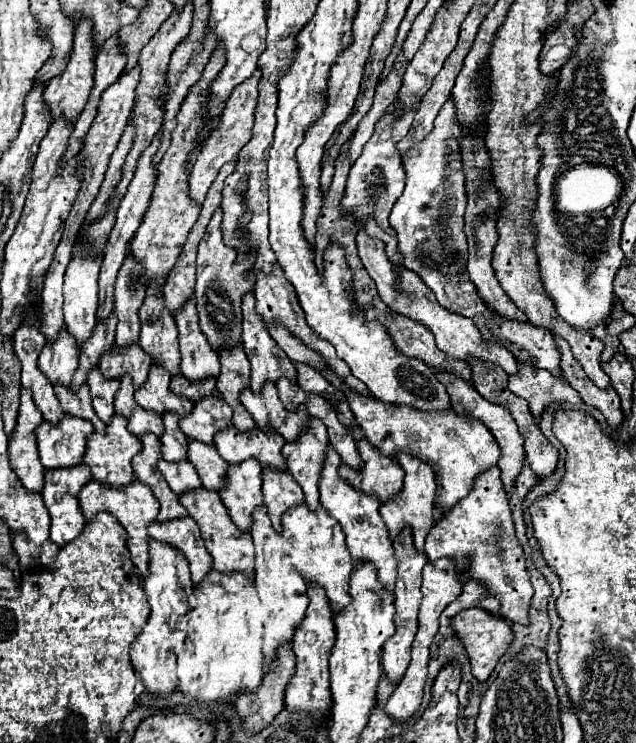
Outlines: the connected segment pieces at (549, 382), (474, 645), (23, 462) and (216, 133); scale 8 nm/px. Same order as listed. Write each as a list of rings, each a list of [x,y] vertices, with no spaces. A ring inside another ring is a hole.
[[[518,365],[518,375],[510,375],[508,389],[526,399],[536,421],[542,419],[542,413],[548,405],[582,405],[582,397],[566,383],[566,379],[554,379],[550,371]]]
[[[472,607],[472,609],[464,609],[458,615],[452,617],[452,629],[456,633],[456,637],[462,641],[468,659],[470,659],[470,667],[472,667],[472,675],[478,681],[486,681],[492,673],[492,669],[496,667],[498,659],[504,655],[506,647],[512,643],[514,633],[512,627],[498,615],[492,615],[490,611],[484,611],[480,607]]]
[[[22,389],[20,409],[18,409],[18,427],[10,439],[10,467],[30,493],[42,493],[44,489],[44,467],[40,463],[38,445],[36,445],[36,427],[44,421],[42,413],[34,407],[30,391]]]
[[[256,69],[252,73],[250,79],[246,79],[244,83],[240,83],[230,99],[226,101],[226,111],[222,113],[218,127],[210,133],[210,137],[206,139],[206,147],[202,147],[198,161],[194,165],[194,171],[188,179],[190,185],[190,199],[196,203],[204,203],[204,197],[212,185],[212,181],[216,179],[220,167],[224,167],[228,161],[236,161],[240,149],[246,145],[246,141],[252,135],[252,127],[254,127],[254,109],[256,109],[256,101],[258,101],[258,81],[260,81],[260,69]]]

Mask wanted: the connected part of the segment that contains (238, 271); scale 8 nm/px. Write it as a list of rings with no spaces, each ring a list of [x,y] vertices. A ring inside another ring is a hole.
[[[218,209],[212,219],[206,235],[198,247],[198,277],[196,277],[196,309],[200,319],[200,329],[206,335],[210,347],[220,353],[222,349],[234,349],[242,343],[242,297],[254,289],[254,275],[242,275],[250,261],[236,263],[236,251],[222,241],[220,233],[222,209]]]

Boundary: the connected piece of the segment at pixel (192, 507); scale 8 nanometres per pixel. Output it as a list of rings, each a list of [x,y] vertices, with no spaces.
[[[204,487],[198,491],[186,491],[184,495],[180,495],[180,503],[188,509],[188,515],[198,523],[202,539],[206,543],[208,553],[214,557],[214,569],[218,573],[230,575],[230,573],[246,573],[246,575],[254,575],[254,545],[252,545],[252,537],[242,535],[242,531],[238,531],[238,527],[234,527],[222,499],[218,493],[214,491],[206,491]]]

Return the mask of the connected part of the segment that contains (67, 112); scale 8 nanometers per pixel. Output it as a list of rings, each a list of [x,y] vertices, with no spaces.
[[[80,23],[76,25],[76,33],[74,33],[74,47],[70,53],[70,61],[66,65],[66,71],[54,79],[50,79],[50,83],[44,87],[44,103],[48,105],[50,111],[50,119],[66,119],[68,123],[74,123],[74,119],[82,113],[88,95],[92,91],[92,63],[94,63],[94,41],[90,39],[90,23]]]

